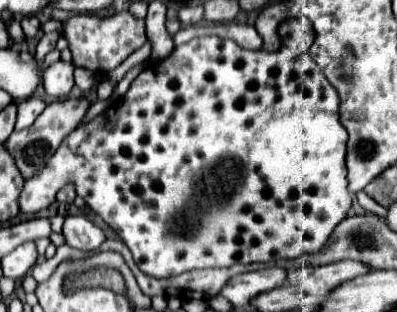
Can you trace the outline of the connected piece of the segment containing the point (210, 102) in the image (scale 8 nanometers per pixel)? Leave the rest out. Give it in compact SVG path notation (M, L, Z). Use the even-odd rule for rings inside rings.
M196 37L184 45L178 45L166 59L148 63L148 67L134 79L124 97L112 103L106 111L96 115L88 123L80 123L70 135L62 139L62 145L56 149L54 157L46 163L42 173L30 177L24 183L24 189L18 197L20 213L38 213L54 203L56 193L64 185L74 185L76 195L86 201L86 205L100 215L126 243L132 251L136 265L142 273L150 277L172 277L186 273L190 269L208 269L208 267L232 267L234 263L268 263L272 259L296 259L302 253L320 251L334 227L348 215L352 205L352 195L348 191L346 179L346 129L340 123L338 115L338 93L326 81L318 65L310 59L308 53L296 55L290 47L280 51L248 51L236 45L232 39L220 37ZM256 149L256 187L250 185L250 151Z

